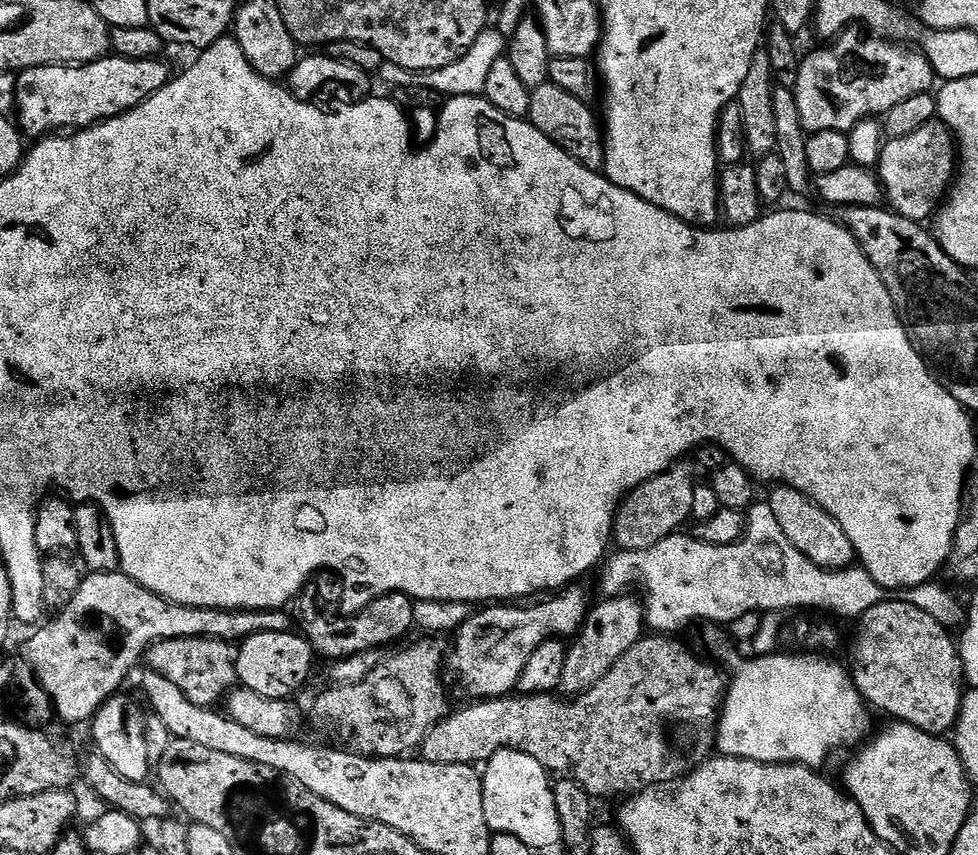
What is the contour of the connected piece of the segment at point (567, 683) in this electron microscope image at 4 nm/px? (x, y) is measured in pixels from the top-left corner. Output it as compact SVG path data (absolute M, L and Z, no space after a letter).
M621 594L601 599L601 604L591 609L580 631L568 644L566 666L562 670L559 691L565 697L575 698L590 690L645 635L644 602L639 595Z

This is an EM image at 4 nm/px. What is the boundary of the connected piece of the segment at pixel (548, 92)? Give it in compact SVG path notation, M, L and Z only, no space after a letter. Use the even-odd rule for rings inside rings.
M551 82L531 89L530 110L527 119L550 142L554 142L570 158L574 158L582 166L592 172L600 172L604 167L604 132L601 121L592 111L593 105L574 98L574 94L566 94L562 86L554 86Z

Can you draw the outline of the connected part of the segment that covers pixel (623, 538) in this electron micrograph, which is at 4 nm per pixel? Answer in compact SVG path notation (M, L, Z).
M677 462L662 474L642 482L625 496L612 523L612 540L621 552L637 552L650 546L658 546L668 536L677 535L684 523L692 520L694 510L694 490L698 483L693 465Z

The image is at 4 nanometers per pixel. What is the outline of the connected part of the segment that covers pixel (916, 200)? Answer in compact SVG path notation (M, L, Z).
M937 118L926 126L906 134L906 138L888 140L880 149L878 175L883 195L891 211L902 218L928 222L944 203L958 172L958 144L944 121Z

